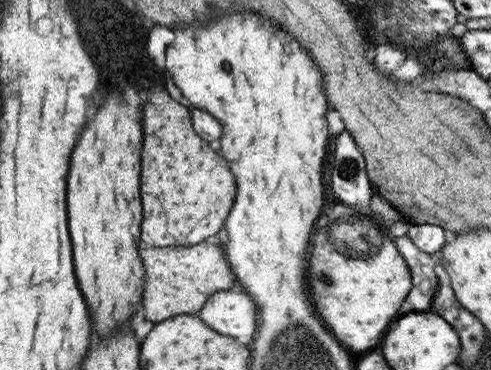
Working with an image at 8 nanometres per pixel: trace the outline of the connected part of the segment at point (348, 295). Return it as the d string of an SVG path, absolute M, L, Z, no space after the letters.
M335 205L334 208L326 206L326 214L318 217L318 234L314 234L314 246L310 246L310 286L314 286L314 302L318 302L318 314L326 318L326 326L330 326L330 330L334 330L334 334L346 342L346 348L352 346L352 352L366 352L380 344L382 330L388 330L390 322L396 318L406 294L413 288L413 280L410 280L411 270L405 257L396 252L394 242L388 238L384 228L370 226L370 220L362 216L359 210L356 212L355 207L341 205L340 208L340 216L336 212L338 206Z

